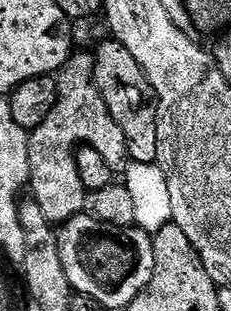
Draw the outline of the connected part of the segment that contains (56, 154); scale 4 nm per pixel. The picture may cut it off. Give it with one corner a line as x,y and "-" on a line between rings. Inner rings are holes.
71,53
70,58
57,71
58,95
56,108
40,124
40,128
29,131
30,136
30,180
29,185
42,186
48,197
58,194
58,174
77,175
76,151
79,146
91,146
112,164
116,172
125,171
130,162
128,144
120,124
112,116
101,89
94,82
94,60
89,53

